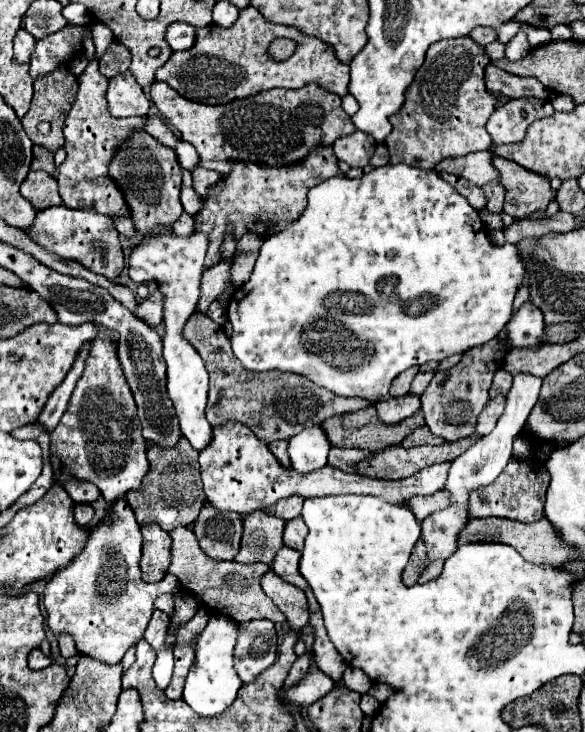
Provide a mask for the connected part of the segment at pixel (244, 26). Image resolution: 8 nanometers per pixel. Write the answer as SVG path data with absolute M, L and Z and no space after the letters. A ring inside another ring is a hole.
M252 6L240 10L240 18L232 28L218 28L210 24L206 28L198 28L196 32L196 44L186 52L174 52L170 60L156 72L156 80L166 82L188 100L204 104L226 104L258 94L262 90L296 90L306 84L320 84L324 90L338 96L348 94L350 66L340 64L332 48L320 44L320 40L314 40L312 36L300 36L296 28L278 26L264 20L264 16L260 16L260 12ZM276 38L290 38L296 42L296 50L288 60L278 62L268 54L268 46Z

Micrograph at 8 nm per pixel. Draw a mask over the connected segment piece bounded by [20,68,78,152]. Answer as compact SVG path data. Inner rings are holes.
M56 68L54 72L50 72L50 74L46 74L46 76L40 76L40 78L34 80L34 98L32 98L30 110L28 110L28 114L20 120L24 132L28 134L28 138L30 138L34 144L38 144L38 146L42 146L42 148L46 148L46 150L50 150L50 152L56 152L58 148L64 146L62 124L64 124L64 118L66 118L66 114L68 114L68 108L70 108L72 102L76 100L76 92L78 92L76 80L78 80L78 78L72 76L72 72L68 72L66 68ZM44 120L50 122L50 126L52 126L52 130L50 130L48 136L42 136L42 134L38 132L38 128L36 128L36 126L38 126L40 122L44 122Z

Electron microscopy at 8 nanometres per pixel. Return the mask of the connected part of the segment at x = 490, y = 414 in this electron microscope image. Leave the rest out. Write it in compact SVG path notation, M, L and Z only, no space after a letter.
M506 394L492 398L492 400L484 406L484 410L482 410L480 416L478 416L478 424L476 424L476 432L478 432L478 434L484 436L484 434L488 434L490 430L494 430L498 418L500 418L502 412L504 412L504 404L506 404Z

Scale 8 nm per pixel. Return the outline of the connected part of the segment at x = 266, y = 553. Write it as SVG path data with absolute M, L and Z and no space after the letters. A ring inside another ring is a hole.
M252 512L244 520L244 536L240 544L240 552L234 558L236 562L252 564L252 562L264 562L272 564L276 552L284 546L282 532L284 532L284 520L276 516L268 516L266 512Z

